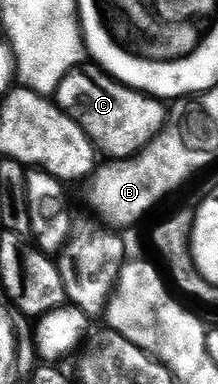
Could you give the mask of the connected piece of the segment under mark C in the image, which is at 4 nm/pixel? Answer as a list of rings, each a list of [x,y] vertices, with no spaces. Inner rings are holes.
[[[104,70],[93,73],[81,71],[74,71],[65,80],[55,95],[56,103],[84,125],[86,132],[96,138],[100,147],[104,151],[106,148],[113,158],[127,160],[144,152],[166,131],[166,105],[156,96],[146,96],[143,92],[120,84]]]

